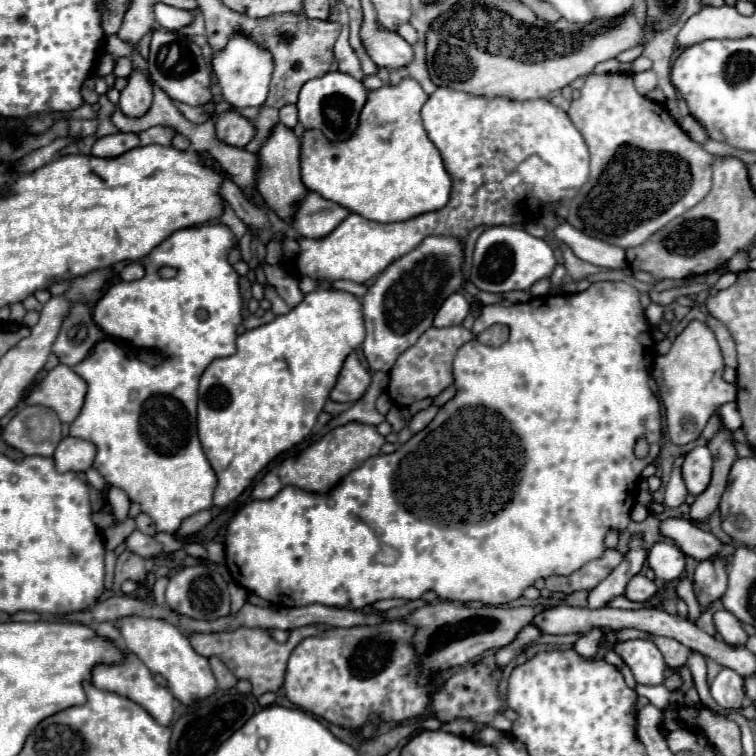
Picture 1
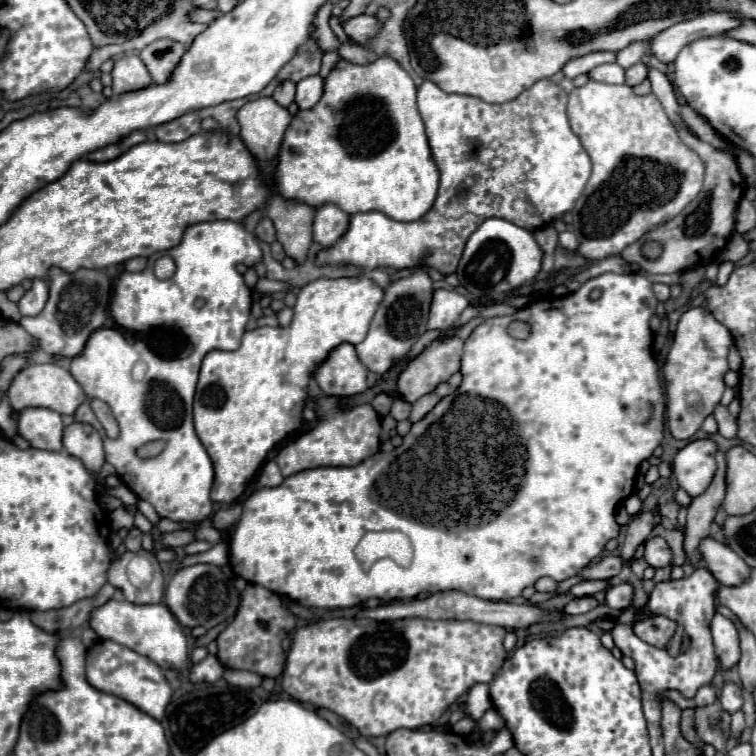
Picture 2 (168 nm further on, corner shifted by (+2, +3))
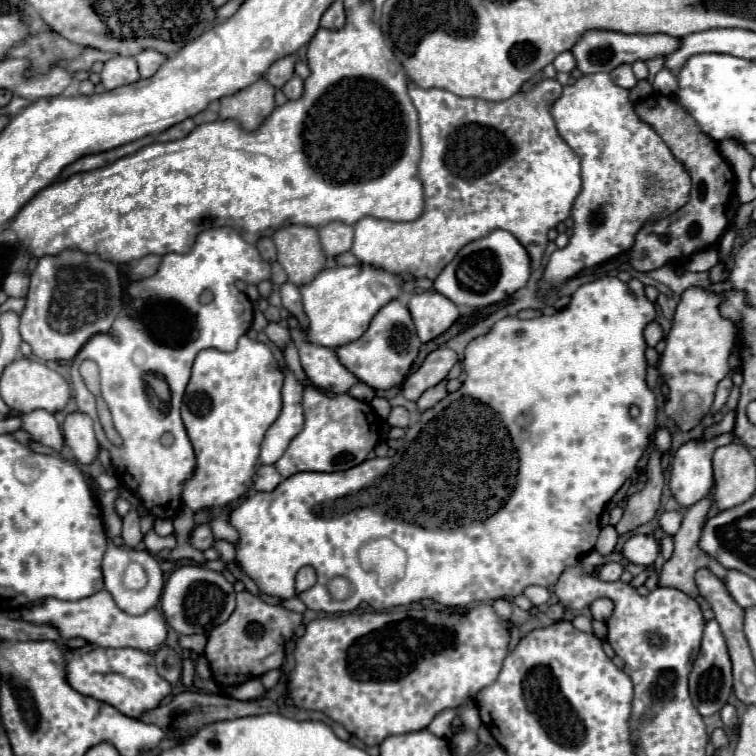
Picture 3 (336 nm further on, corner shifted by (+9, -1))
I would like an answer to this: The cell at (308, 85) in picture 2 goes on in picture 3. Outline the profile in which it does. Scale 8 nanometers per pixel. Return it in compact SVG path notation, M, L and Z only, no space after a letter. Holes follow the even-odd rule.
M293 75L293 77L281 87L281 91L285 93L287 99L297 99L297 97L303 93L303 79L297 77L297 75Z

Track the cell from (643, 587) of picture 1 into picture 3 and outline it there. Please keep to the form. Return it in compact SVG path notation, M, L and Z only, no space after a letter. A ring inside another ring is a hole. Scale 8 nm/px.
M597 599L597 601L593 601L589 605L589 611L591 611L593 619L607 621L611 617L611 613L613 613L613 603L609 599Z

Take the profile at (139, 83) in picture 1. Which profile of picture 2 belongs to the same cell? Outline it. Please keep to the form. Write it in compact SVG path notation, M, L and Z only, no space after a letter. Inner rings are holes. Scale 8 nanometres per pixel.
M124 55L122 59L118 59L112 69L112 79L114 95L146 89L152 85L150 73L138 55Z

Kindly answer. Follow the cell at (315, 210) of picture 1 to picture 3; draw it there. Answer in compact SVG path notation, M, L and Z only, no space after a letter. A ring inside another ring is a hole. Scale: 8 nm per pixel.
M329 223L319 229L323 251L333 257L351 249L353 245L353 225L347 223Z

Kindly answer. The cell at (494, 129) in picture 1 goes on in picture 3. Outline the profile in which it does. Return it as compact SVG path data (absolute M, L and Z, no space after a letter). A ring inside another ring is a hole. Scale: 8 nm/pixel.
M543 79L533 87L533 91L517 93L505 101L465 99L445 89L409 89L409 95L419 111L421 127L423 155L419 163L419 179L425 195L423 215L409 223L393 223L373 217L361 219L355 223L351 253L363 263L383 267L397 275L435 279L435 275L439 275L439 271L459 253L461 247L489 235L491 231L505 229L519 239L529 253L531 269L537 269L549 245L547 233L569 217L571 205L581 191L581 161L559 137L549 113L549 107L561 95L561 89L563 87L557 79Z

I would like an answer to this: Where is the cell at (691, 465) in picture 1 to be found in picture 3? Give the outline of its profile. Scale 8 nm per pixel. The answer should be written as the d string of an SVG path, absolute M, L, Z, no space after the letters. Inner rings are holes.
M723 433L713 441L689 441L675 453L671 467L671 493L681 507L691 507L701 501L713 487L711 457L715 447L733 441L733 433Z

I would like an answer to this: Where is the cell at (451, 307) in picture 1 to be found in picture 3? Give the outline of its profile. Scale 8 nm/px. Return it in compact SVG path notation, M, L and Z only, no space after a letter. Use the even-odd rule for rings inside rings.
M435 291L411 295L407 299L407 309L413 317L421 343L439 337L459 319L457 305L451 303L445 295L439 295Z

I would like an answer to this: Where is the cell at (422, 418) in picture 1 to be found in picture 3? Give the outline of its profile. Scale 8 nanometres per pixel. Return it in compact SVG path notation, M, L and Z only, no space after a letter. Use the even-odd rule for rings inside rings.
M443 379L441 383L437 383L435 387L431 387L431 389L427 389L421 397L419 397L419 401L417 401L417 407L419 407L419 411L425 411L425 409L431 409L435 403L439 403L445 395L447 395L447 379Z

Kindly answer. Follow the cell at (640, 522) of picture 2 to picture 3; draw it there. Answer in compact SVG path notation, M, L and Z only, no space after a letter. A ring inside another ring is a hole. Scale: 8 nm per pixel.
M653 449L649 453L645 475L647 475L647 485L639 493L629 497L621 521L615 525L617 533L629 533L629 531L637 529L641 523L651 521L657 513L659 499L661 499L661 489L663 489L661 453L657 449Z

